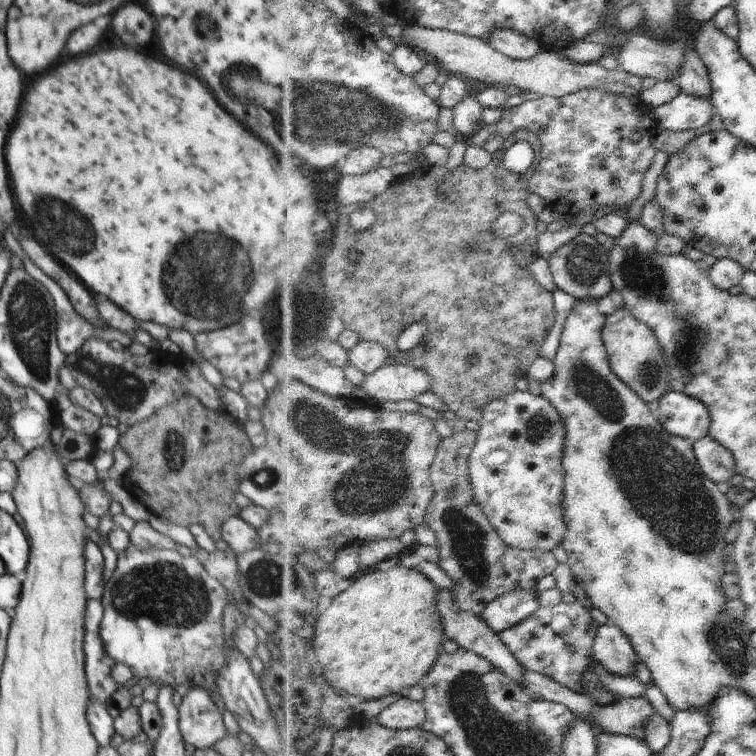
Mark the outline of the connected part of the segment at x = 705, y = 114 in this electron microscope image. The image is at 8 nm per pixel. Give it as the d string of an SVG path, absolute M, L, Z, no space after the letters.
M680 94L673 102L656 110L661 130L698 130L710 125L716 113L713 100Z

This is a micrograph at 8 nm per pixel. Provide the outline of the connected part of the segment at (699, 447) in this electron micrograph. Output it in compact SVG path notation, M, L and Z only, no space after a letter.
M711 435L696 441L695 452L705 475L718 484L736 475L733 455Z

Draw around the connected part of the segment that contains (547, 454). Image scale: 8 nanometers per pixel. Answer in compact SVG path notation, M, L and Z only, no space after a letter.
M516 390L492 402L480 422L480 440L470 460L478 504L510 546L556 550L568 534L564 458L568 428L546 396Z

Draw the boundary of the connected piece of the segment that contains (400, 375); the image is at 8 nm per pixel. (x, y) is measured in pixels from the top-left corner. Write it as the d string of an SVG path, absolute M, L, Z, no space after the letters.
M394 365L380 368L368 375L360 386L366 394L383 402L416 401L432 388L432 374L412 366Z

